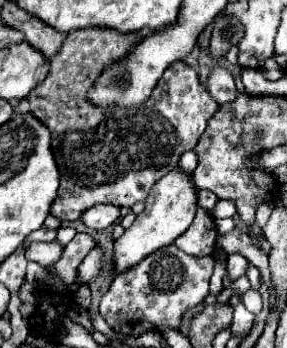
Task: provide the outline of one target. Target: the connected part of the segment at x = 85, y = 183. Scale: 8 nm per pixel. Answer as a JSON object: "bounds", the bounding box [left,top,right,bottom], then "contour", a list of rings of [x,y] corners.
{"bounds":[28,28,218,222],"contour":[[[82,28],[68,32],[68,38],[62,44],[62,50],[50,58],[50,74],[38,84],[32,94],[28,94],[30,110],[40,122],[44,122],[52,132],[52,152],[60,168],[60,192],[52,202],[50,214],[60,222],[78,220],[88,208],[96,204],[116,204],[120,208],[130,208],[136,202],[148,198],[150,188],[156,180],[178,166],[178,160],[184,152],[192,150],[192,144],[202,136],[206,120],[212,118],[218,104],[208,94],[200,82],[196,70],[186,62],[170,64],[152,94],[146,102],[138,106],[96,106],[88,100],[88,90],[98,80],[98,76],[116,62],[122,62],[124,56],[144,38],[142,32],[118,32],[114,28]]]}

